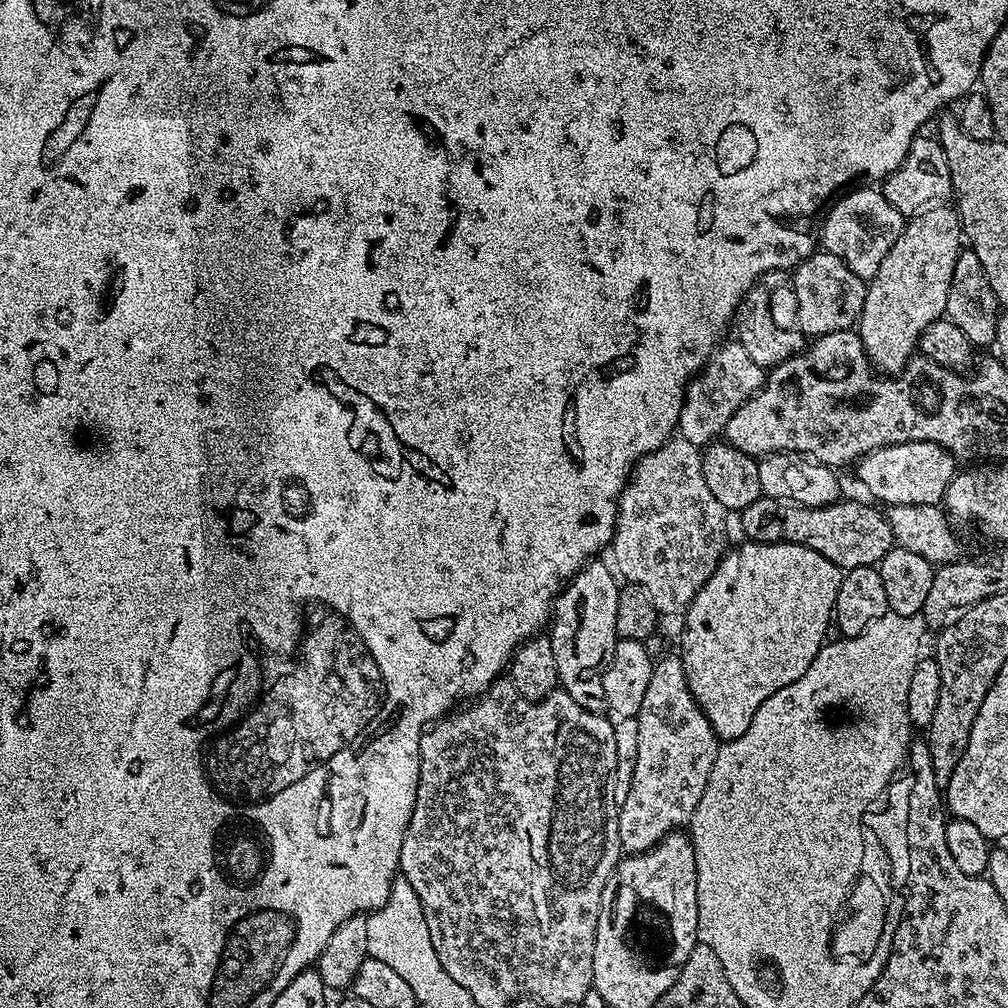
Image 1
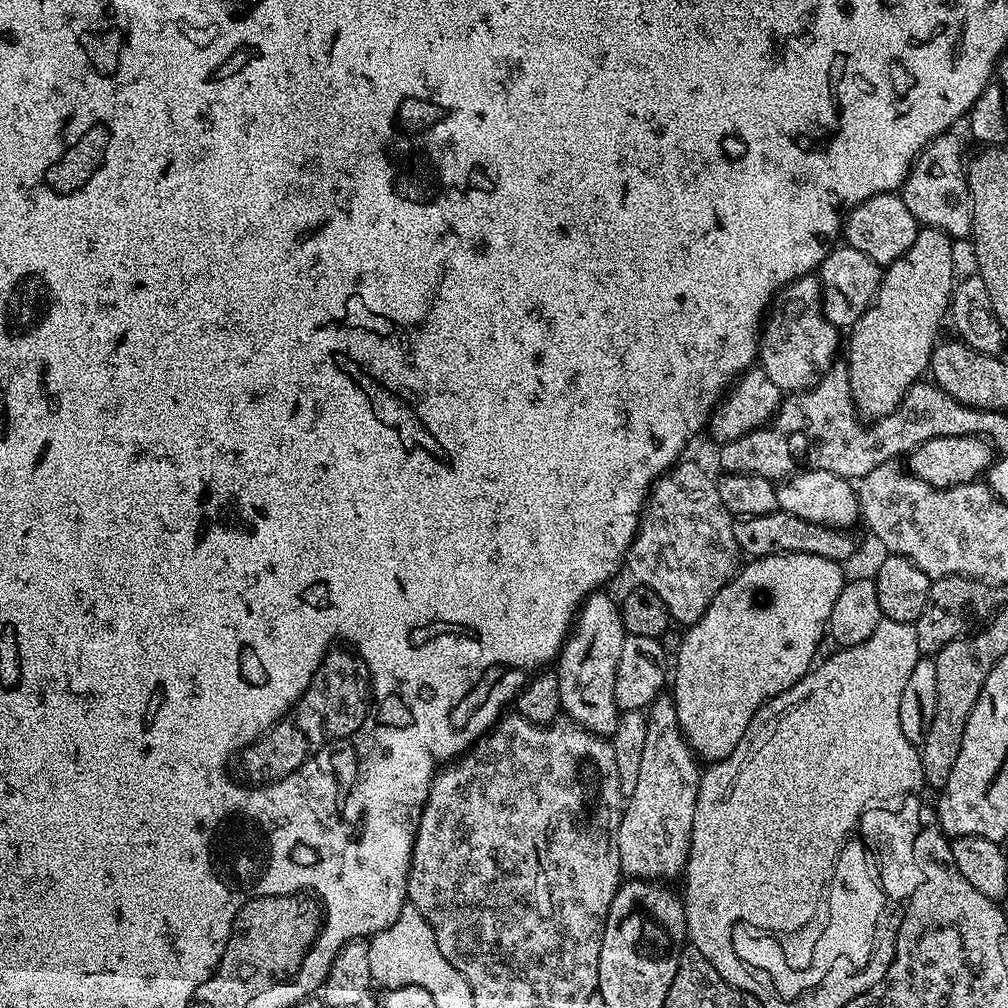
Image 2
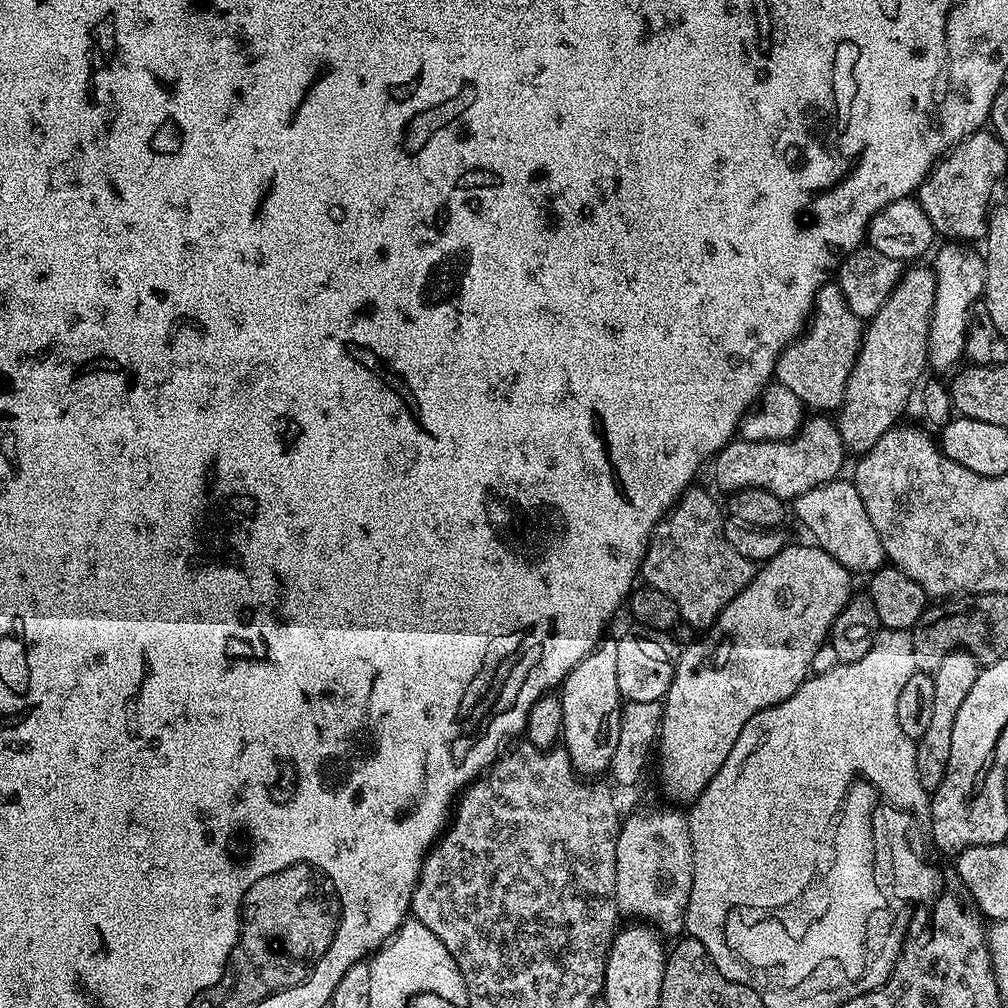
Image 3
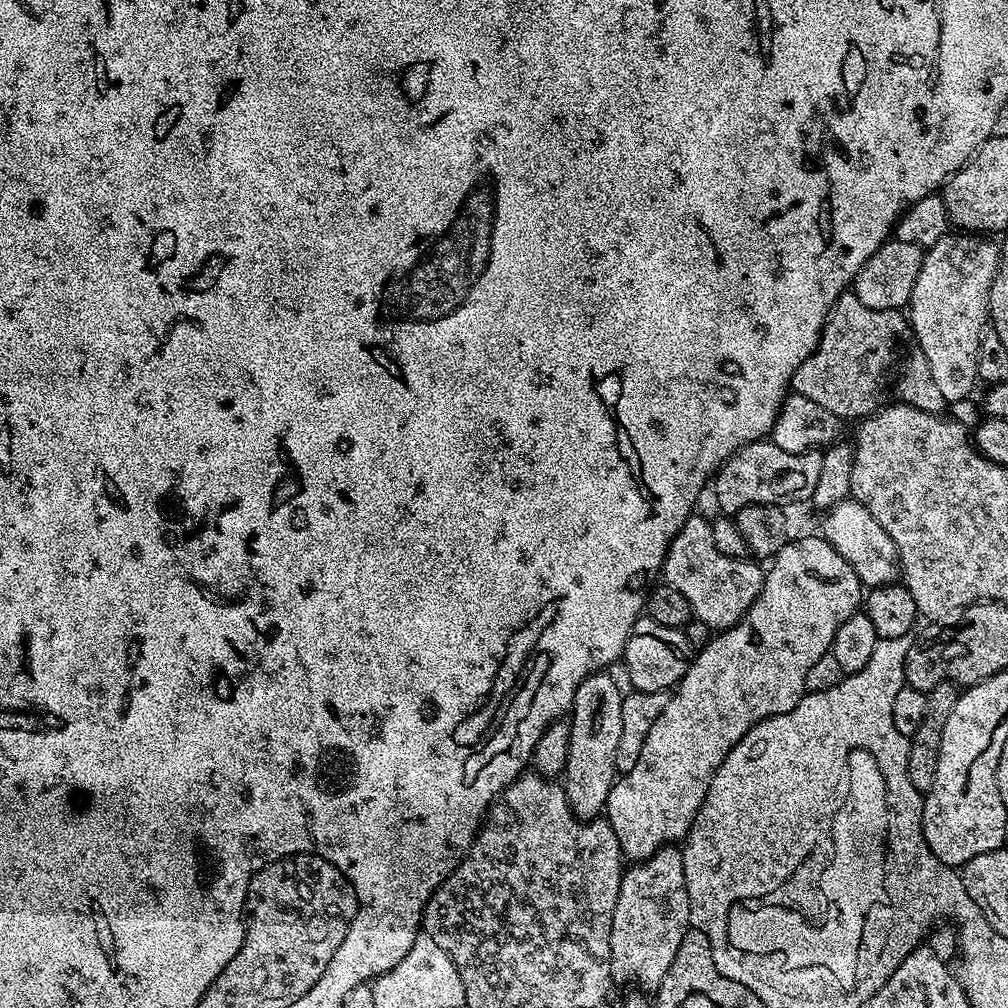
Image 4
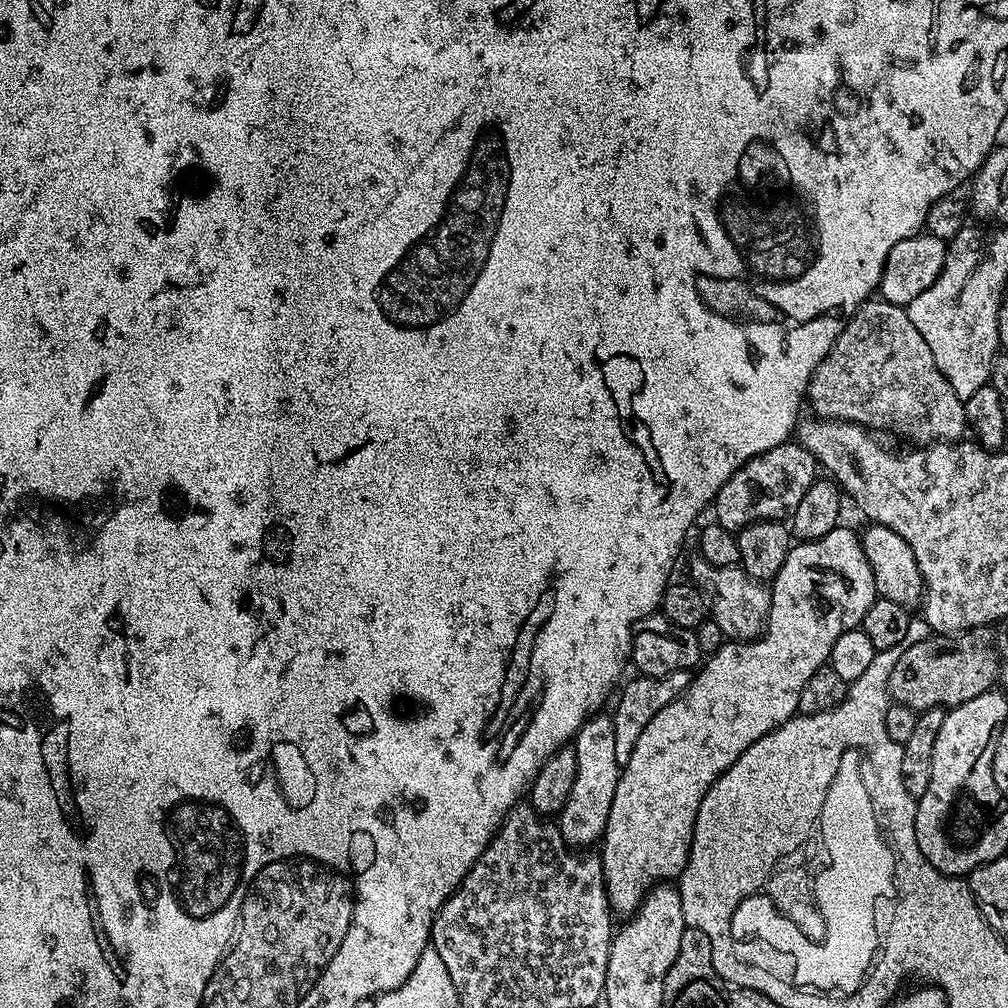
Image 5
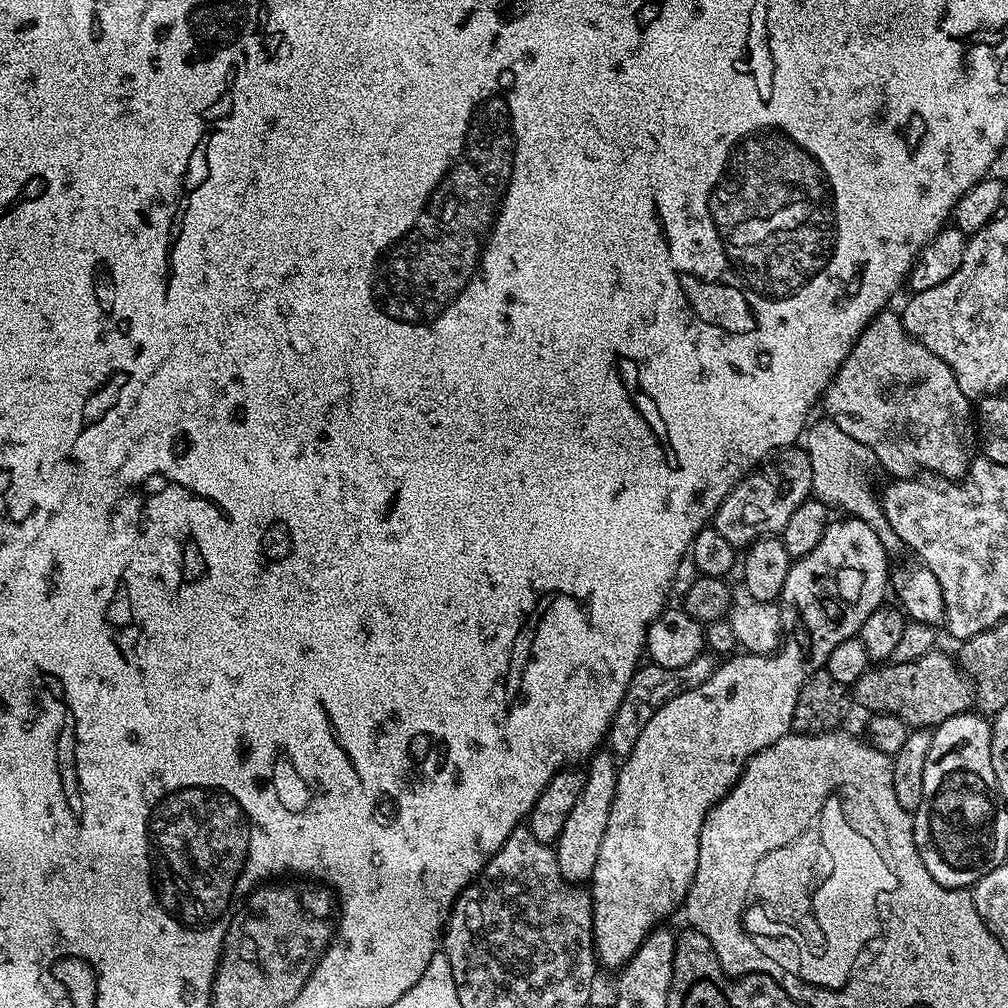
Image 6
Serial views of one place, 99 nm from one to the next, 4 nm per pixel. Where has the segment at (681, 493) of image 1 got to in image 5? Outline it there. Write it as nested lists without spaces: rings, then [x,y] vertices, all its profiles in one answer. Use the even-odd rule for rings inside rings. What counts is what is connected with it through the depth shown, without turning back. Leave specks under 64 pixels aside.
[[[699,558],[693,560],[691,579],[702,589],[710,605],[710,618],[718,624],[724,637],[732,642],[757,639],[763,633],[772,605],[769,585],[763,580],[755,580],[739,566],[727,568]]]

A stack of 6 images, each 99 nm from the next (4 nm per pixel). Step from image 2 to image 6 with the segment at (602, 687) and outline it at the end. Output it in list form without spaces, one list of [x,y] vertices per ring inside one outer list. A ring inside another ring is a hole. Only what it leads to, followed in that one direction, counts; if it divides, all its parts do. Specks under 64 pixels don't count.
[[[597,751],[587,761],[582,794],[578,794],[570,814],[566,814],[566,822],[554,842],[558,870],[573,886],[591,881],[594,874],[594,862],[598,862],[598,850],[602,850],[602,838],[606,836],[606,822],[610,822],[617,779],[618,764],[611,751]]]

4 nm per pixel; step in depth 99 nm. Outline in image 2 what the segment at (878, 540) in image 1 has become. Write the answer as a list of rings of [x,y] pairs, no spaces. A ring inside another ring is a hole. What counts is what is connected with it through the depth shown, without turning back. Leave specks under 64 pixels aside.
[[[779,510],[737,519],[732,529],[741,553],[748,558],[778,554],[818,554],[818,558],[845,562],[844,560],[850,559],[856,552],[856,540],[851,531],[810,522],[806,518],[798,518],[794,514]]]

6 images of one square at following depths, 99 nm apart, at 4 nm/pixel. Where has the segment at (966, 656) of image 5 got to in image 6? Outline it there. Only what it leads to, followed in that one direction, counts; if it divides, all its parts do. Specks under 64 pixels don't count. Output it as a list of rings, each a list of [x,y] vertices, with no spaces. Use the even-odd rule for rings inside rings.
[[[928,652],[925,656],[920,656],[917,660],[904,660],[901,664],[896,664],[897,662],[884,662],[879,666],[869,667],[868,671],[862,674],[862,678],[858,678],[858,682],[854,685],[851,685],[850,693],[851,699],[861,704],[862,707],[865,708],[865,713],[875,714],[881,712],[882,714],[890,714],[894,718],[902,718],[902,722],[907,724],[909,729],[912,730],[932,730],[935,729],[936,725],[941,724],[942,722],[946,722],[946,718],[954,718],[959,714],[959,712],[969,711],[973,707],[974,704],[974,689],[972,686],[971,680],[965,676],[964,671],[960,669],[959,663],[955,659],[952,660],[947,656],[944,652]]]

